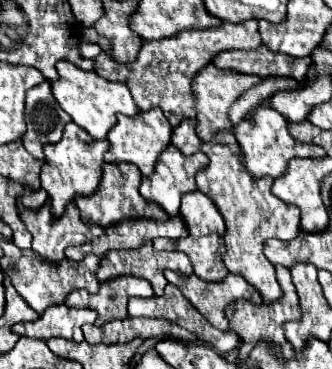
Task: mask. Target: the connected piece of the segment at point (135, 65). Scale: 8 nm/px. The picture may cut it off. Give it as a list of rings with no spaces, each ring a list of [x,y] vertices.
[[[252,19],[252,21],[244,21],[240,25],[236,23],[222,23],[218,29],[192,29],[192,31],[184,31],[184,33],[178,33],[176,37],[168,37],[164,41],[144,41],[142,43],[142,49],[140,49],[140,55],[136,57],[136,61],[132,63],[118,63],[114,61],[112,57],[106,57],[104,53],[100,57],[94,59],[94,71],[98,75],[102,75],[104,79],[108,81],[120,81],[124,83],[130,91],[132,91],[132,97],[138,105],[140,111],[148,111],[152,107],[160,107],[166,115],[166,119],[170,121],[172,129],[176,129],[180,125],[182,119],[194,119],[196,113],[194,113],[194,95],[192,95],[192,79],[194,75],[198,73],[200,67],[208,65],[212,61],[212,57],[220,51],[226,51],[226,49],[254,49],[262,43],[260,39],[260,33],[258,33],[258,21]]]

